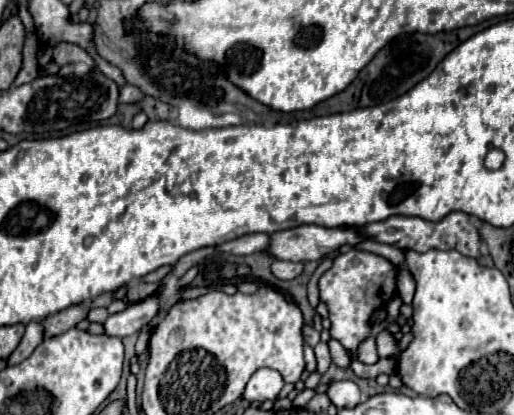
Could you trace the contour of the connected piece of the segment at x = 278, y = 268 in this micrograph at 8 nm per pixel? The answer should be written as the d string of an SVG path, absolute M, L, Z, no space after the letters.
M275 260L271 266L271 272L279 278L279 280L293 280L303 272L303 264L301 262L287 262L287 260Z

